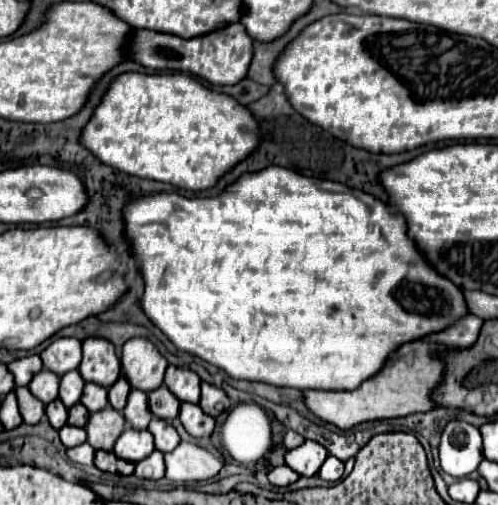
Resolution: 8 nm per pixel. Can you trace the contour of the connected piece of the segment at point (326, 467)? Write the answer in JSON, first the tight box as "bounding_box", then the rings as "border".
{"bounding_box":[319,456,343,482],"border":[[[327,456],[327,460],[319,468],[319,478],[327,482],[337,482],[341,480],[341,476],[343,476],[343,462],[337,460],[335,456]]]}

